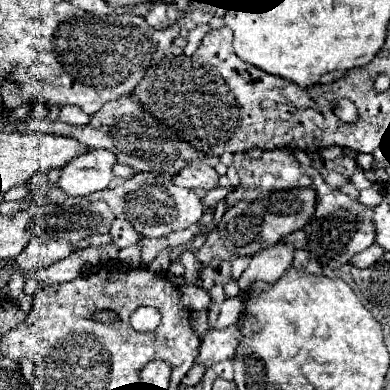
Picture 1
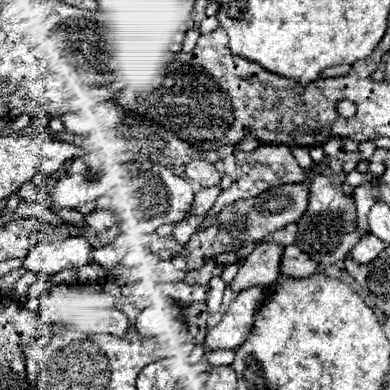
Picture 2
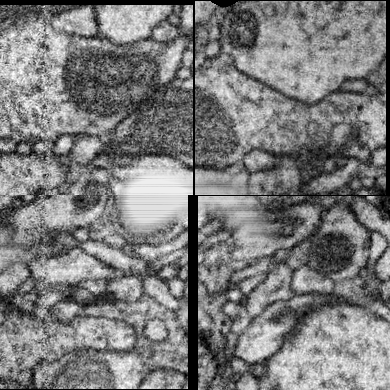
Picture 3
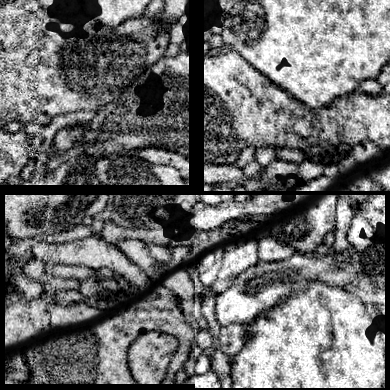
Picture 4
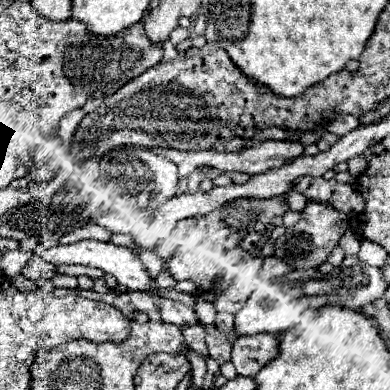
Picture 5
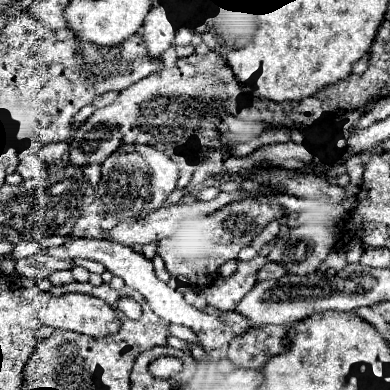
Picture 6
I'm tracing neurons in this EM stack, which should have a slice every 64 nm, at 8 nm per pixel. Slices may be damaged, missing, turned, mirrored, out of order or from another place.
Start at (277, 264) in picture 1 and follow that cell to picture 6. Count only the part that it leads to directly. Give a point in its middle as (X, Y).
(225, 293)

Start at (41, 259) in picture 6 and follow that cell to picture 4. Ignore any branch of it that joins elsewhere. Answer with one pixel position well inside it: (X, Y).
(36, 269)

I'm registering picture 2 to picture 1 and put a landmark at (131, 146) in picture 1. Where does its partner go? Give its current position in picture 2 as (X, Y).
(128, 142)

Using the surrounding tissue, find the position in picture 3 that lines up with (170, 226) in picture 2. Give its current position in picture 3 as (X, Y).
(177, 245)

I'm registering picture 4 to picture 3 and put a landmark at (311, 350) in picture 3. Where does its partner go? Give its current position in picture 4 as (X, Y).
(281, 321)

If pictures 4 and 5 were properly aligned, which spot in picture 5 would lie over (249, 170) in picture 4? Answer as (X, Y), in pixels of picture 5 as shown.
(230, 155)

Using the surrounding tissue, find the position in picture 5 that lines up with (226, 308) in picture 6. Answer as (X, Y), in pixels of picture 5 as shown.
(230, 311)

